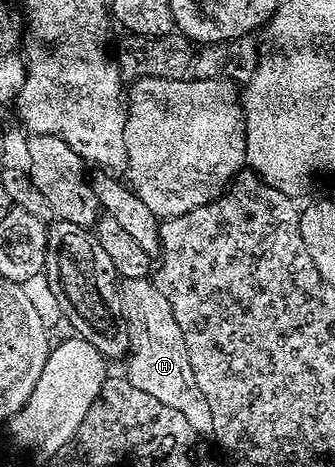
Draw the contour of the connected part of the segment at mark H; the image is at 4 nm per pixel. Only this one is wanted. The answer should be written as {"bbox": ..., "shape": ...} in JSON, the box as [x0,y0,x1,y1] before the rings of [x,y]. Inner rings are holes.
{"bbox":[120,278,213,435],"shape":[[[130,278],[120,283],[121,311],[125,319],[126,333],[129,335],[130,352],[127,356],[127,381],[140,391],[155,396],[160,403],[173,407],[192,424],[195,434],[206,435],[213,432],[212,411],[196,383],[188,347],[183,332],[172,312],[166,295],[154,285],[151,278]]]}

